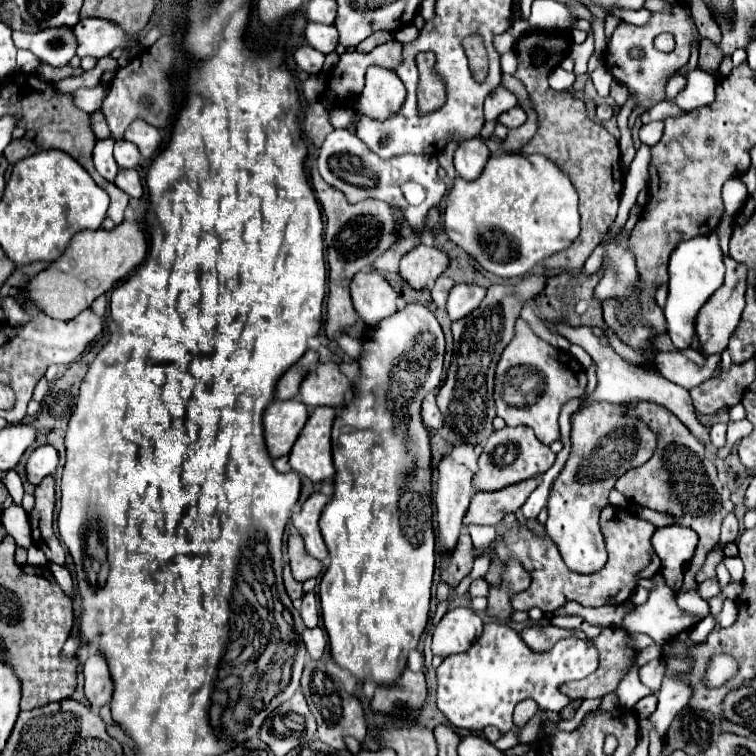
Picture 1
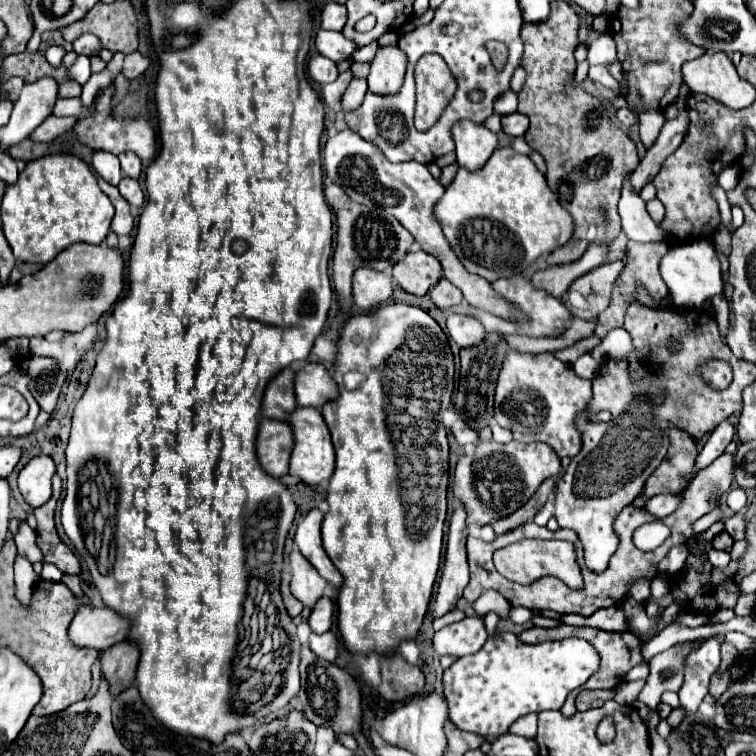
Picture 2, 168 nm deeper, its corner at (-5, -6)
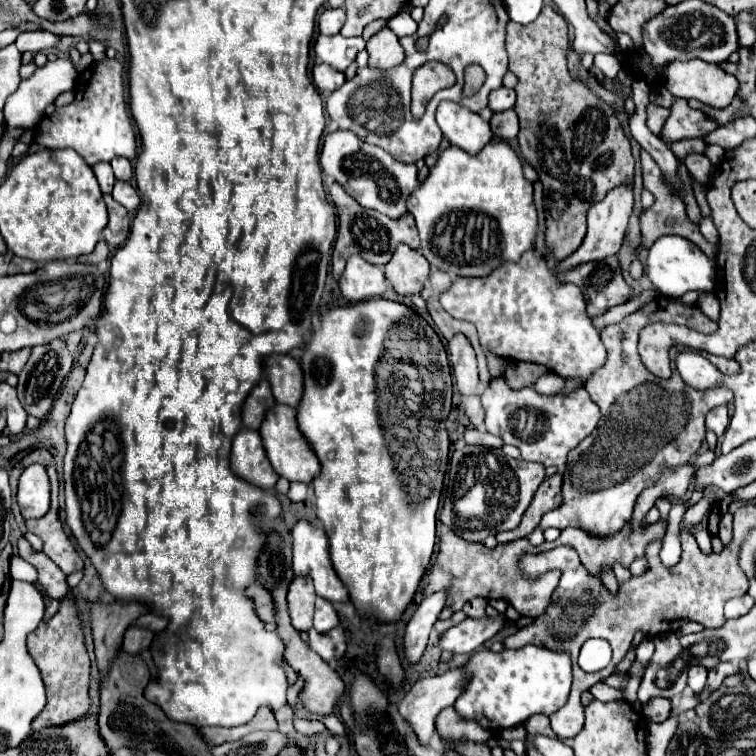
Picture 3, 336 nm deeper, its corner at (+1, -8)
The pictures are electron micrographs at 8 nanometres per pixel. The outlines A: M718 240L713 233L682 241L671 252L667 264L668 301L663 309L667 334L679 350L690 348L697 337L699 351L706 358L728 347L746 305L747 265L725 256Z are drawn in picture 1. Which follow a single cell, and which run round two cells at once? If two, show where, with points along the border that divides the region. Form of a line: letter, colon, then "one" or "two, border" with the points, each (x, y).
A: two, border (724, 255), (724, 278), (697, 312), (694, 321), (696, 336)

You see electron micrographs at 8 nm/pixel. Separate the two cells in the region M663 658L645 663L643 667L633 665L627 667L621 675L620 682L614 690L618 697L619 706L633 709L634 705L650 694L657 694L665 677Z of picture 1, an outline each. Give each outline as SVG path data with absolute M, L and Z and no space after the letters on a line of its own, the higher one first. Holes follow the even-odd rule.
M661 657L639 667L639 678L642 684L649 687L653 694L657 694L662 686L665 672L664 660Z
M634 662L622 673L614 694L618 697L619 706L633 709L640 699L653 694L653 692L640 681L639 668Z

